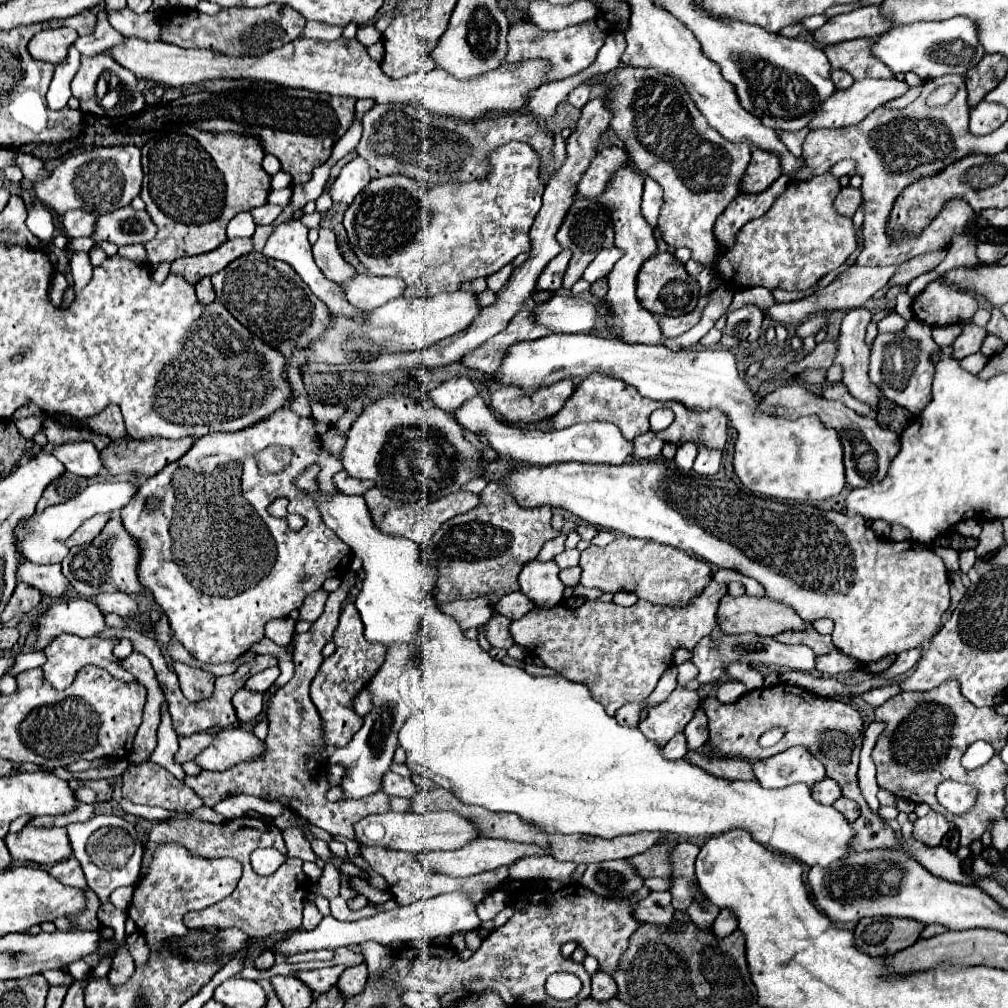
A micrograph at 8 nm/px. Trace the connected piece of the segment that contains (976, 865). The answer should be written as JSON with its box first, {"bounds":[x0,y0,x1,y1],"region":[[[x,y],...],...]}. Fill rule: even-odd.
{"bounds":[972,856,995,876],"region":[[[977,856],[974,859],[973,865],[972,865],[972,871],[975,874],[978,874],[980,876],[993,876],[995,869],[992,865],[990,865],[989,863],[985,863],[985,860],[980,857]]]}

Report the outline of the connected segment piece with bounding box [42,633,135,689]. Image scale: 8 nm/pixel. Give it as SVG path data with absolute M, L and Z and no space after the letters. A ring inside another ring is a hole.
M62 633L62 635L54 637L52 643L50 643L46 649L42 649L42 653L46 655L46 663L42 665L44 679L46 679L48 683L52 683L54 689L66 689L66 687L72 685L74 677L78 675L78 671L80 671L82 667L86 667L86 665L96 665L96 667L100 667L100 669L106 669L114 679L120 679L120 681L126 681L126 683L134 681L134 676L130 675L130 673L118 663L120 659L112 653L114 647L118 645L118 641L120 641L118 637L108 637L108 639L104 639L104 637L88 637L88 639L82 639L82 637L70 635L70 633Z

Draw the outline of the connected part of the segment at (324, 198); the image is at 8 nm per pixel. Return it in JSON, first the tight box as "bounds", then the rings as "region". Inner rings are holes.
{"bounds":[316,181,334,213],"region":[[[328,181],[326,187],[324,187],[324,193],[316,199],[316,211],[322,213],[322,211],[328,211],[332,207],[332,197],[330,197],[330,187],[332,187],[334,181]]]}

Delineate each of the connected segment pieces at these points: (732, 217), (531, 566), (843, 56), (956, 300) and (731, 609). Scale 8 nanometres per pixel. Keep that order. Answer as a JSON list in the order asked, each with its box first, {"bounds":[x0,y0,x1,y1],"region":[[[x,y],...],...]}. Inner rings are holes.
[{"bounds":[714,175,790,247],"region":[[[780,175],[780,179],[768,191],[764,191],[760,195],[740,193],[716,221],[714,231],[716,231],[720,244],[723,241],[724,247],[730,247],[738,229],[744,223],[748,223],[750,219],[762,217],[766,213],[766,209],[770,209],[770,205],[774,203],[774,199],[788,187],[788,183],[790,183],[790,175]]]},{"bounds":[518,561,564,607],"region":[[[530,561],[518,575],[520,591],[534,607],[554,607],[562,601],[564,583],[558,579],[560,567],[554,561]]]},{"bounds":[822,39,894,79],"region":[[[854,39],[842,41],[836,45],[822,47],[832,69],[844,69],[854,79],[864,77],[878,77],[878,79],[892,79],[894,73],[872,55],[872,39]]]},{"bounds":[912,283,978,327],"region":[[[930,283],[926,291],[922,291],[912,301],[914,317],[930,327],[942,327],[952,323],[964,325],[976,309],[978,303],[972,295],[942,283]]]},{"bounds":[718,597,808,637],"region":[[[722,597],[720,607],[718,607],[718,617],[720,617],[720,627],[730,633],[730,635],[742,635],[742,633],[756,633],[762,637],[774,637],[782,631],[806,631],[808,623],[804,623],[794,609],[770,599],[770,597]]]}]

